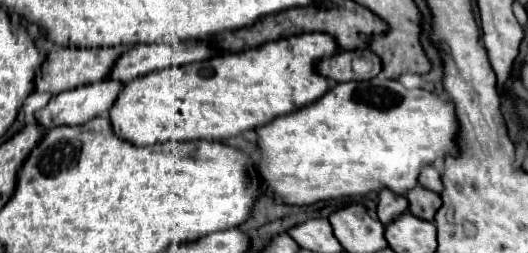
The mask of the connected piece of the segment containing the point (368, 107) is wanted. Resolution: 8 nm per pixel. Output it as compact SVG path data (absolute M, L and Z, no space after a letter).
M381 76L365 82L341 82L313 106L275 118L271 126L257 130L261 158L255 166L261 178L269 182L269 190L287 204L303 206L343 196L365 196L383 188L403 196L419 186L417 180L423 166L435 166L447 156L457 158L461 154L457 148L457 124L453 102L423 88L405 88L399 80L381 80Z

